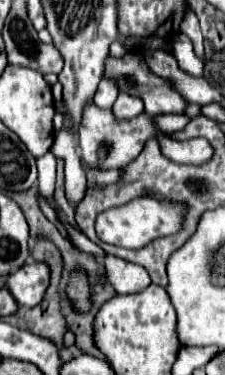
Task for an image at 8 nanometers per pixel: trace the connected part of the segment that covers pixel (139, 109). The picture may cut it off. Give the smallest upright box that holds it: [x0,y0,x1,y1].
[113,93,145,119]

